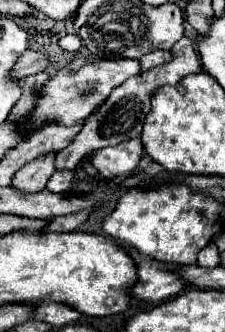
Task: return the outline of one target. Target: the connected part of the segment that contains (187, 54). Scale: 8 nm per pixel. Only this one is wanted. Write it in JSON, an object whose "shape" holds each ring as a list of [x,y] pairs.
{"shape":[[[181,37],[177,45],[171,47],[173,59],[169,63],[157,65],[149,71],[143,71],[139,75],[133,75],[131,79],[127,79],[121,87],[113,89],[113,93],[109,95],[109,99],[97,109],[97,113],[93,113],[83,129],[79,131],[79,135],[73,139],[73,143],[69,147],[65,147],[65,151],[61,151],[55,157],[55,171],[67,171],[67,169],[75,169],[75,165],[79,163],[79,159],[83,159],[83,155],[87,155],[89,151],[97,151],[103,147],[111,147],[117,145],[125,139],[135,139],[141,135],[141,127],[145,121],[145,115],[151,109],[151,97],[155,95],[157,89],[161,89],[163,85],[169,83],[179,83],[185,75],[193,75],[203,71],[201,63],[197,59],[195,47],[193,47],[193,39],[191,37]]]}

